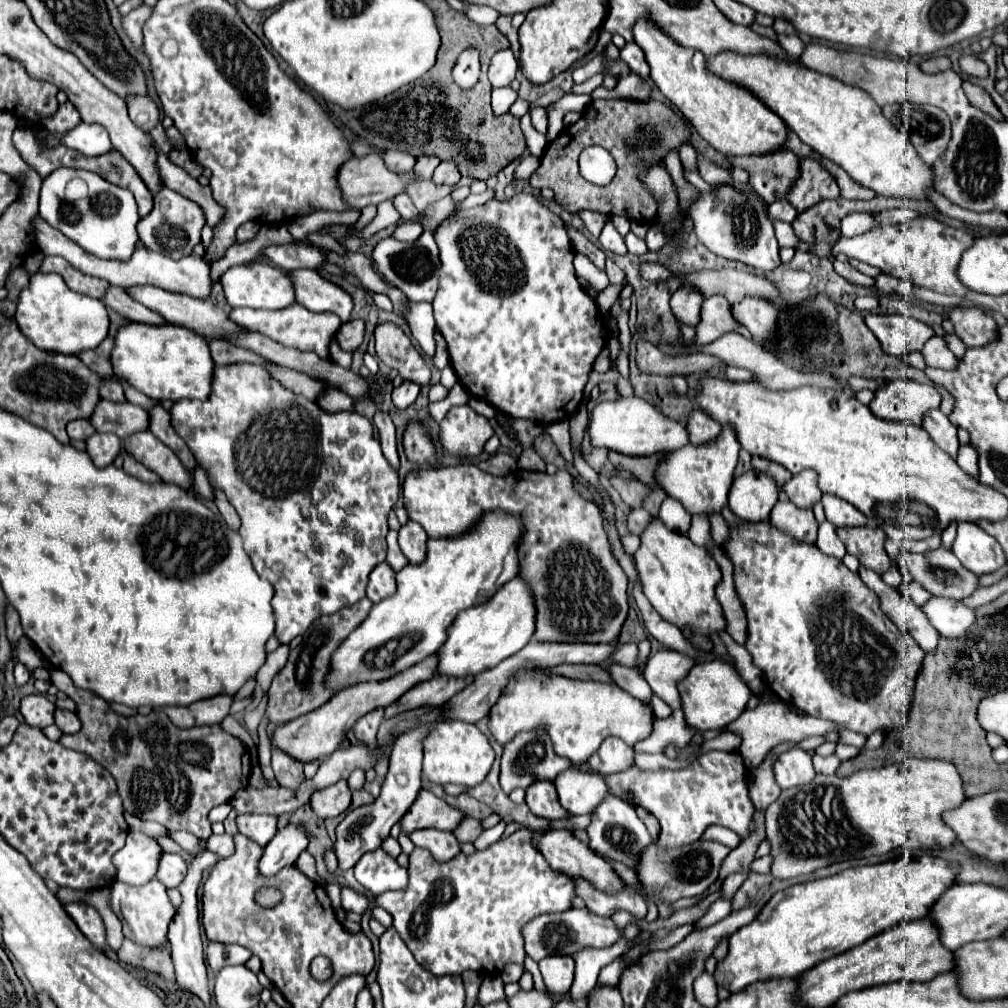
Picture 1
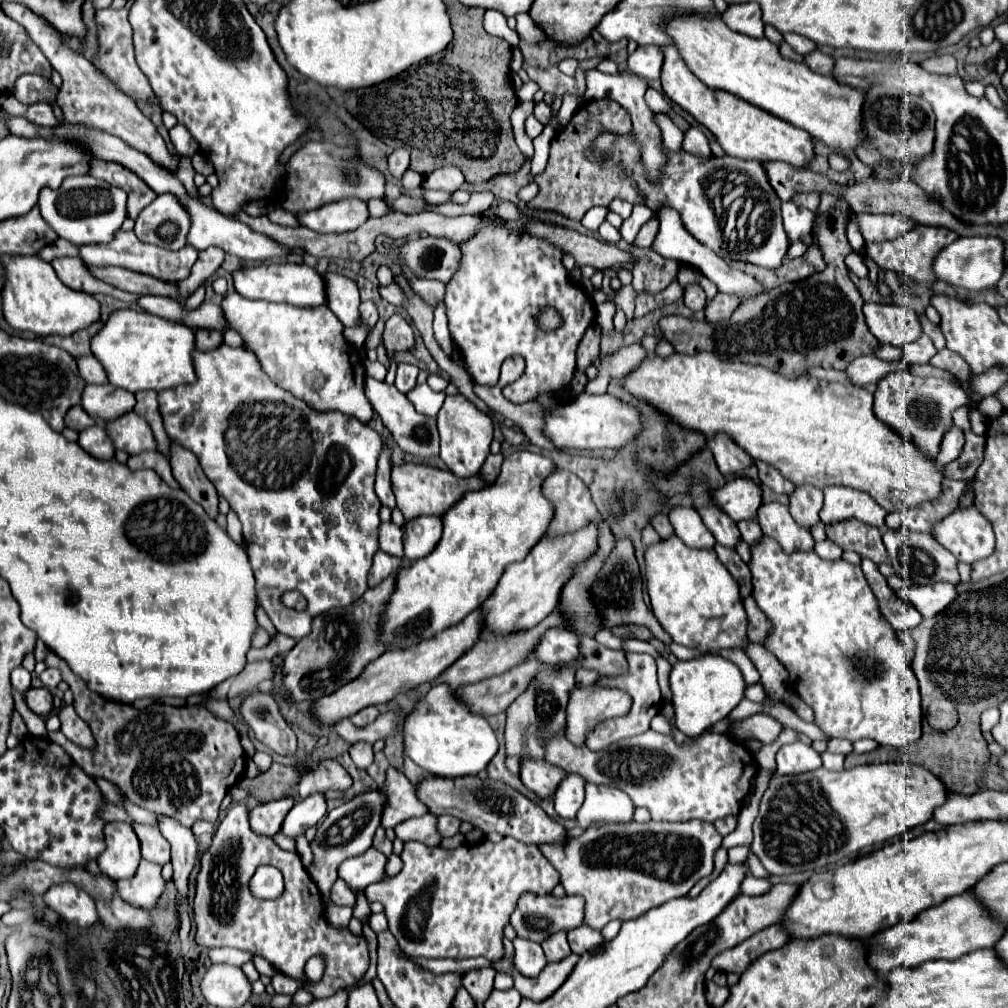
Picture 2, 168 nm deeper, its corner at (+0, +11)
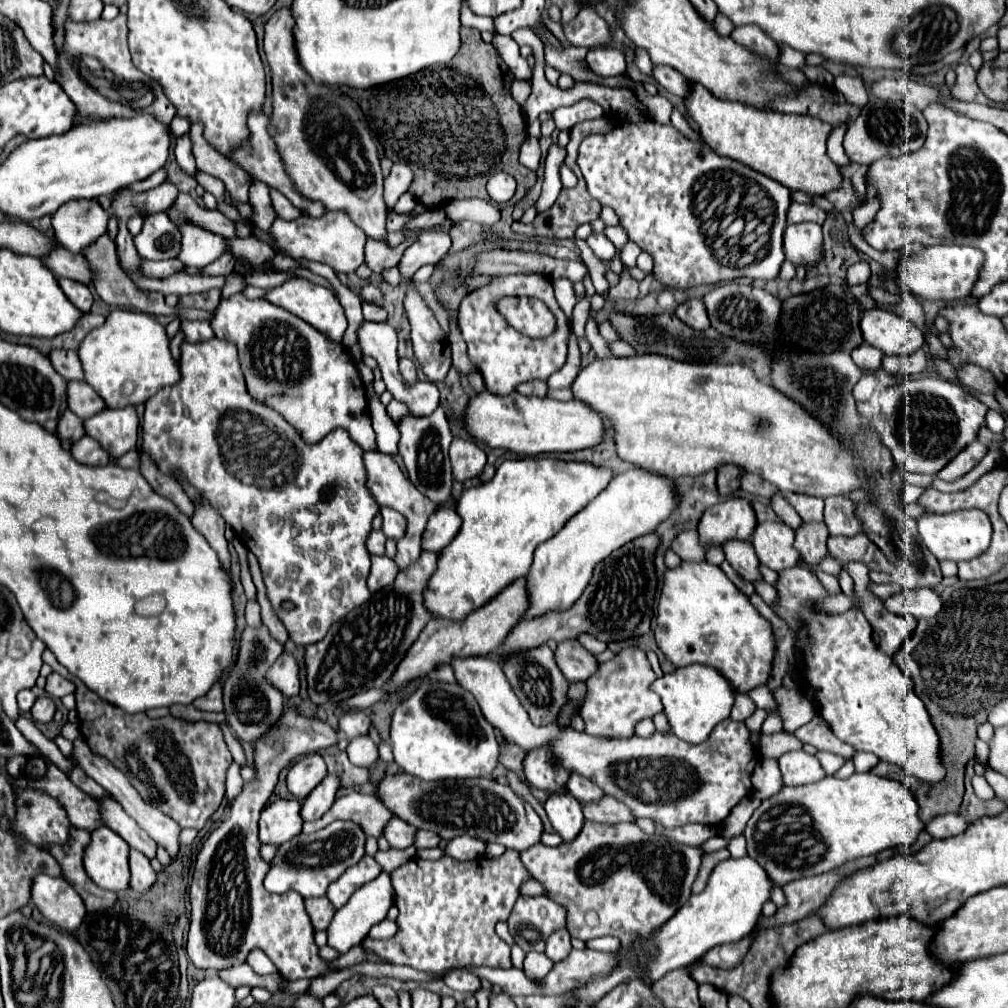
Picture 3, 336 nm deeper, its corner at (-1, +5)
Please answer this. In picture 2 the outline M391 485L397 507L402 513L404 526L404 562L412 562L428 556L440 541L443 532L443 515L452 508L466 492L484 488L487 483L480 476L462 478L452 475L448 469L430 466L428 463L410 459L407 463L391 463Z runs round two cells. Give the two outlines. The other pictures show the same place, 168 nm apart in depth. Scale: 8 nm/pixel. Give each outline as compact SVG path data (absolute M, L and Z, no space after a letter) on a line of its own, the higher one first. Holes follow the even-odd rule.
M414 459L402 464L391 463L391 471L393 494L406 524L423 515L444 515L460 498L464 497L466 492L484 488L487 485L480 476L462 478L452 475L448 469L441 470Z
M423 515L404 526L404 562L428 556L440 541L443 532L443 515Z

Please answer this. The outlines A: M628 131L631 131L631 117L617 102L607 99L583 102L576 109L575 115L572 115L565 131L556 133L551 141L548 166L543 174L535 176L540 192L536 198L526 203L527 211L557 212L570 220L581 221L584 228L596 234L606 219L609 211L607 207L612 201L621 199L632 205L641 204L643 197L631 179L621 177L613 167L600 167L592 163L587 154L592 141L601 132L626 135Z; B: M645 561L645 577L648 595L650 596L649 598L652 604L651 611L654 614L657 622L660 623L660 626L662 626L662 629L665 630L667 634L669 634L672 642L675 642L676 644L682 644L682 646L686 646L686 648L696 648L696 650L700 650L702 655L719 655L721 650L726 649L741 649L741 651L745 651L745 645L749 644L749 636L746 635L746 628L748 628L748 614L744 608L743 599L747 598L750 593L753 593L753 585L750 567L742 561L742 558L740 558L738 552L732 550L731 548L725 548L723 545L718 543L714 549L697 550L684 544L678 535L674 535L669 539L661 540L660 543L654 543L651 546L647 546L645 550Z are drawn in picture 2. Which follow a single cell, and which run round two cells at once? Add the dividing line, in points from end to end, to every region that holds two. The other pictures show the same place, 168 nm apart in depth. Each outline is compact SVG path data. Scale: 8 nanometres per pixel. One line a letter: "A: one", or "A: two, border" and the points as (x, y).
A: two, border (606, 207), (594, 205), (582, 217), (581, 221)
B: two, border (712, 550), (738, 585), (739, 594), (743, 598)

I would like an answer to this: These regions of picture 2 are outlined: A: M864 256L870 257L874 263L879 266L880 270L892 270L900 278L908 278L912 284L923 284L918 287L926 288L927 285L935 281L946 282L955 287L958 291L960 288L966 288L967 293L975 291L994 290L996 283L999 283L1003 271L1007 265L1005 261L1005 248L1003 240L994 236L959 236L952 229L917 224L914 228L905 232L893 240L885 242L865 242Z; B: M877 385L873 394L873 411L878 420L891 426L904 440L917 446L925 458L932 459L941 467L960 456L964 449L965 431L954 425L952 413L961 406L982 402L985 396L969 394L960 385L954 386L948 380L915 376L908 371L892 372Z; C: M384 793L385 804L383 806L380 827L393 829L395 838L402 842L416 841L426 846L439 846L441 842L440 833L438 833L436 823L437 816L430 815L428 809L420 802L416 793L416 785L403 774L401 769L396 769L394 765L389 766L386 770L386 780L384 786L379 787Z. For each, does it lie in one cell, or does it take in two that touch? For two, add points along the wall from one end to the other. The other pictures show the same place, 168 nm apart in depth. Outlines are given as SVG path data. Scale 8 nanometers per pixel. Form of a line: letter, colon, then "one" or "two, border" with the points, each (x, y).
A: two, border (959, 237), (945, 245), (932, 259), (931, 272), (935, 280)
B: two, border (954, 426), (952, 425), (940, 440), (935, 460)
C: two, border (427, 813), (408, 817), (392, 828)

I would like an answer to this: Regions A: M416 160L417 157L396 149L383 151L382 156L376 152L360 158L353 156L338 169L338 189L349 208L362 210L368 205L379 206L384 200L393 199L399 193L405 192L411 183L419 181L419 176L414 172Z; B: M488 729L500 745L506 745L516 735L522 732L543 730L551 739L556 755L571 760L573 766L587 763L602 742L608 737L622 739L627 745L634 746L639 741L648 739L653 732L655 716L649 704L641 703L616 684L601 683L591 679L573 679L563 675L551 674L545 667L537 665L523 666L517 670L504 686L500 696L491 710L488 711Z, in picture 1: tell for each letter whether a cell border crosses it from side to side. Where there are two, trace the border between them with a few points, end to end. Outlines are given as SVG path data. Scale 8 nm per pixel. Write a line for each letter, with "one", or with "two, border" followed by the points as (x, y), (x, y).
A: two, border (382, 156), (383, 162), (392, 170), (413, 170)
B: one

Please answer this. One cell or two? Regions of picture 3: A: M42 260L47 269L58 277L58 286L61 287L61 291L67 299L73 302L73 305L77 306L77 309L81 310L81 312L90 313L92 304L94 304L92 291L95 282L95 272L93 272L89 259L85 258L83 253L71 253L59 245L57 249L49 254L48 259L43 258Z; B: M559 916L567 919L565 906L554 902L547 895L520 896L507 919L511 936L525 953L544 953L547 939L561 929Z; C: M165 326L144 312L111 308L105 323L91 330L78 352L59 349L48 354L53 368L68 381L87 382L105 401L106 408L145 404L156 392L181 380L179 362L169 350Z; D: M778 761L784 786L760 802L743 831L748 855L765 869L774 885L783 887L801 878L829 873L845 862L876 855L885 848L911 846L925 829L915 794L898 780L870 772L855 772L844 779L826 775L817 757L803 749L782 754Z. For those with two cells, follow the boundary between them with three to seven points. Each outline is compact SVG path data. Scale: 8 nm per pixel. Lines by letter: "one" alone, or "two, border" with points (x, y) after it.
A: two, border (58, 277), (69, 277), (73, 280), (81, 281), (92, 288)
B: one
C: two, border (76, 353), (84, 372), (84, 381)
D: two, border (825, 775), (817, 781), (802, 785), (784, 785)

